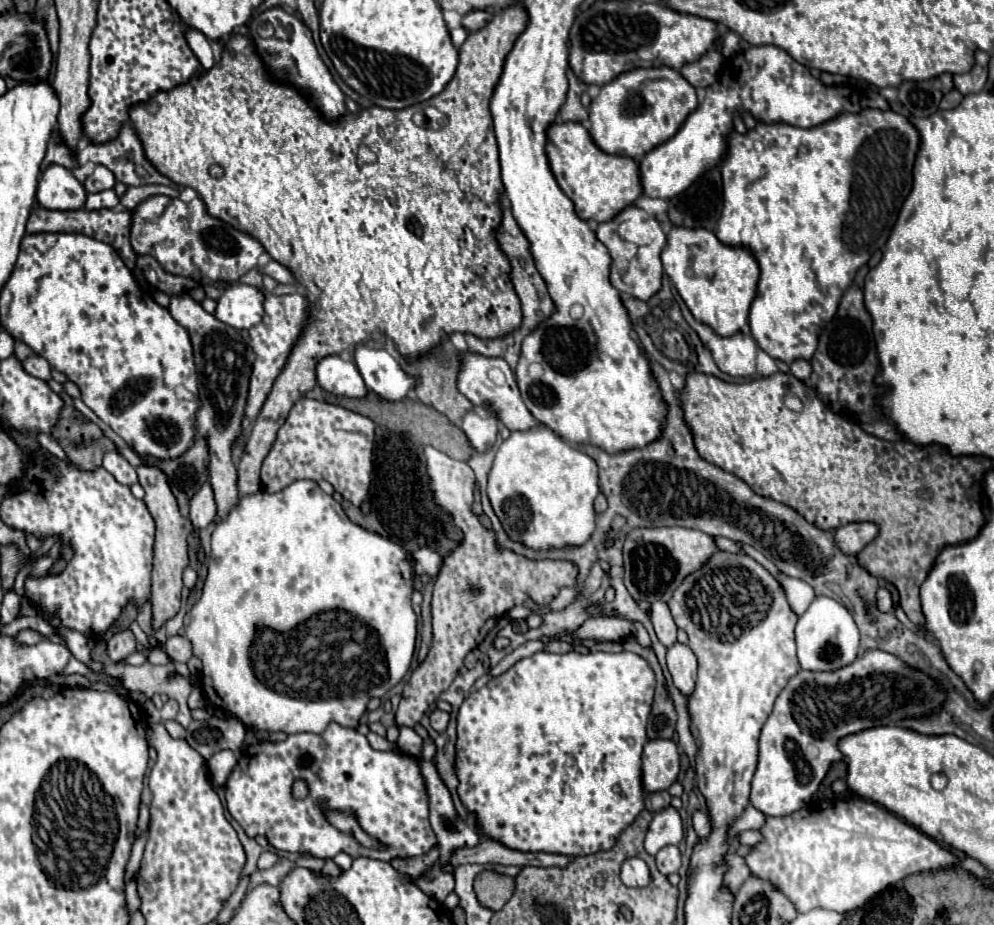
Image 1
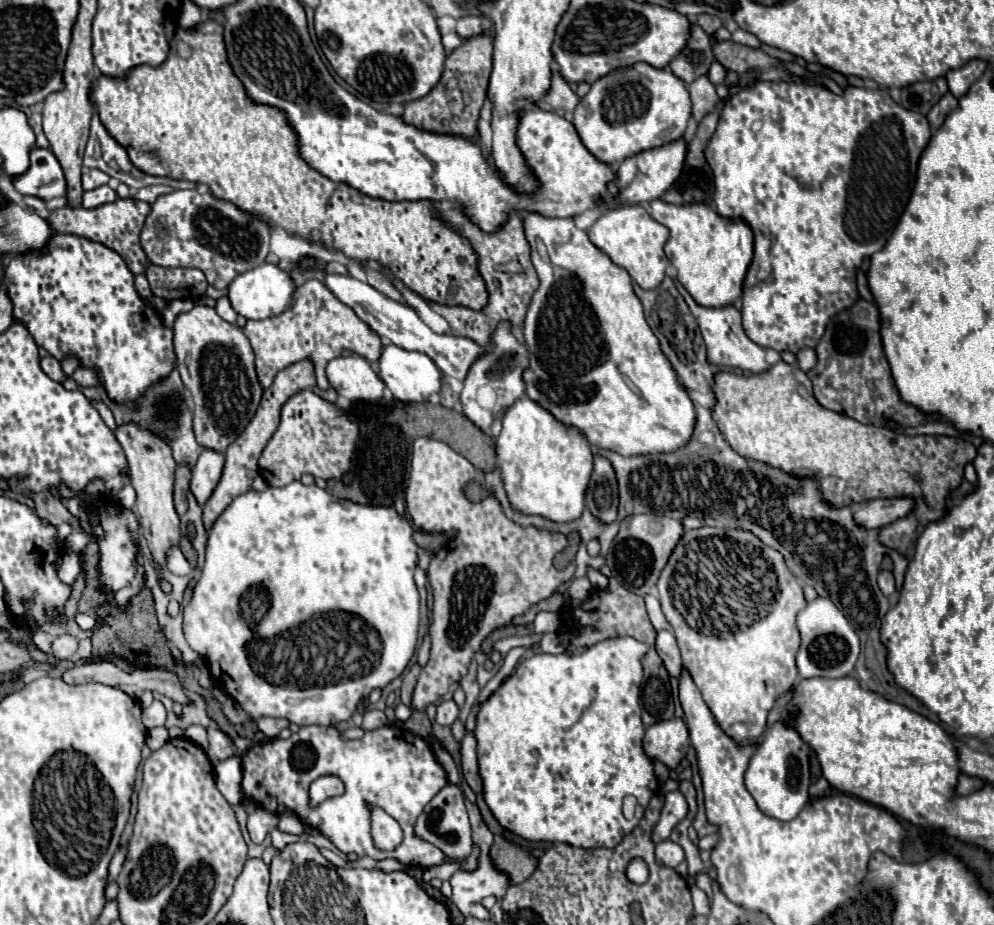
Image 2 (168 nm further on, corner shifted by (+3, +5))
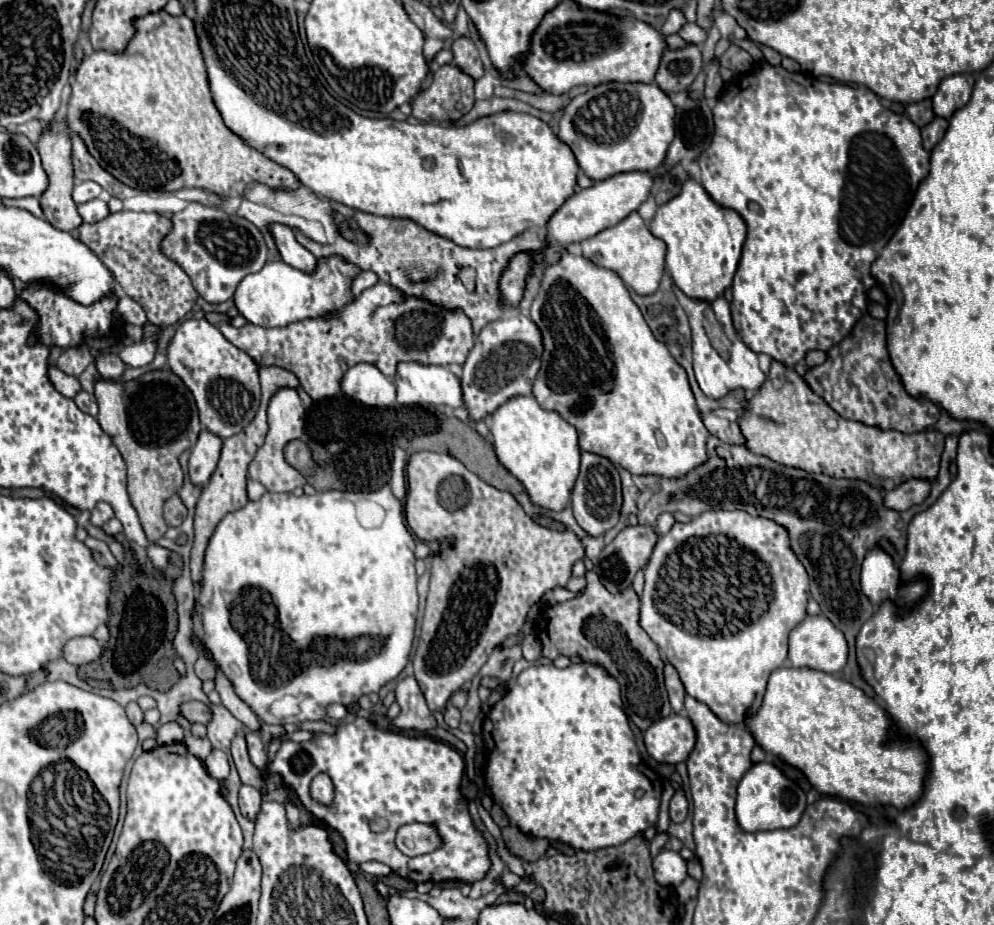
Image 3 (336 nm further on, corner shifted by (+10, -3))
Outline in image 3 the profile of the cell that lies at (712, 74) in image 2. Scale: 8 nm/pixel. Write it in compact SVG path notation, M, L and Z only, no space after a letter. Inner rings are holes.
M684 24L678 32L684 40L690 40L692 44L702 44L706 40L706 32L698 24Z

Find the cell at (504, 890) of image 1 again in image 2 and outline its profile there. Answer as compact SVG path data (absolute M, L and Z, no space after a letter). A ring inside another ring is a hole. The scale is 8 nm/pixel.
M481 794L477 796L477 806L479 806L479 812L483 816L483 822L495 834L495 844L491 846L491 852L489 852L493 866L499 872L507 874L511 884L521 884L523 880L527 880L533 874L533 870L537 866L537 860L529 858L527 852L519 850L519 846L515 846L515 844L511 844L511 842L507 842L503 838L503 828L497 824L497 820L493 818L493 814L489 812L489 808L483 802Z

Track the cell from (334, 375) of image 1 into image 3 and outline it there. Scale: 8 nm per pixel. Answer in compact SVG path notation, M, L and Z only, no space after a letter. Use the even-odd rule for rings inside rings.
M372 364L352 366L342 378L342 392L366 406L388 408L396 402L396 384Z

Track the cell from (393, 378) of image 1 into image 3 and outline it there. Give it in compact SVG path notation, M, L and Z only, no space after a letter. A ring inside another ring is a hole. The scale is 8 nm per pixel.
M416 362L398 364L394 376L400 404L446 404L464 406L460 378L444 366L422 366Z

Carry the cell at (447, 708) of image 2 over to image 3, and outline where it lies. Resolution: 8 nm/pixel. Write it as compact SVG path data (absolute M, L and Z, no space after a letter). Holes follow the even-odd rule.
M448 704L446 710L444 710L444 720L446 720L446 724L450 728L458 728L458 724L460 724L460 710L454 708L452 704Z

